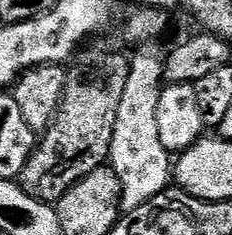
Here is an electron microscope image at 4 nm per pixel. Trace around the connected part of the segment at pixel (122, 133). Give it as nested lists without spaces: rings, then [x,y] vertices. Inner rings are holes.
[[[155,42],[144,43],[140,47],[143,49],[135,57],[133,55],[130,57],[127,81],[121,94],[121,102],[117,106],[109,166],[119,179],[119,195],[123,212],[132,212],[134,208],[141,206],[147,200],[151,200],[157,194],[167,191],[173,180],[172,153],[168,152],[165,146],[161,146],[161,138],[157,134],[155,107],[159,101],[161,85],[165,80],[165,52],[164,49],[159,49],[157,45],[158,43]]]

